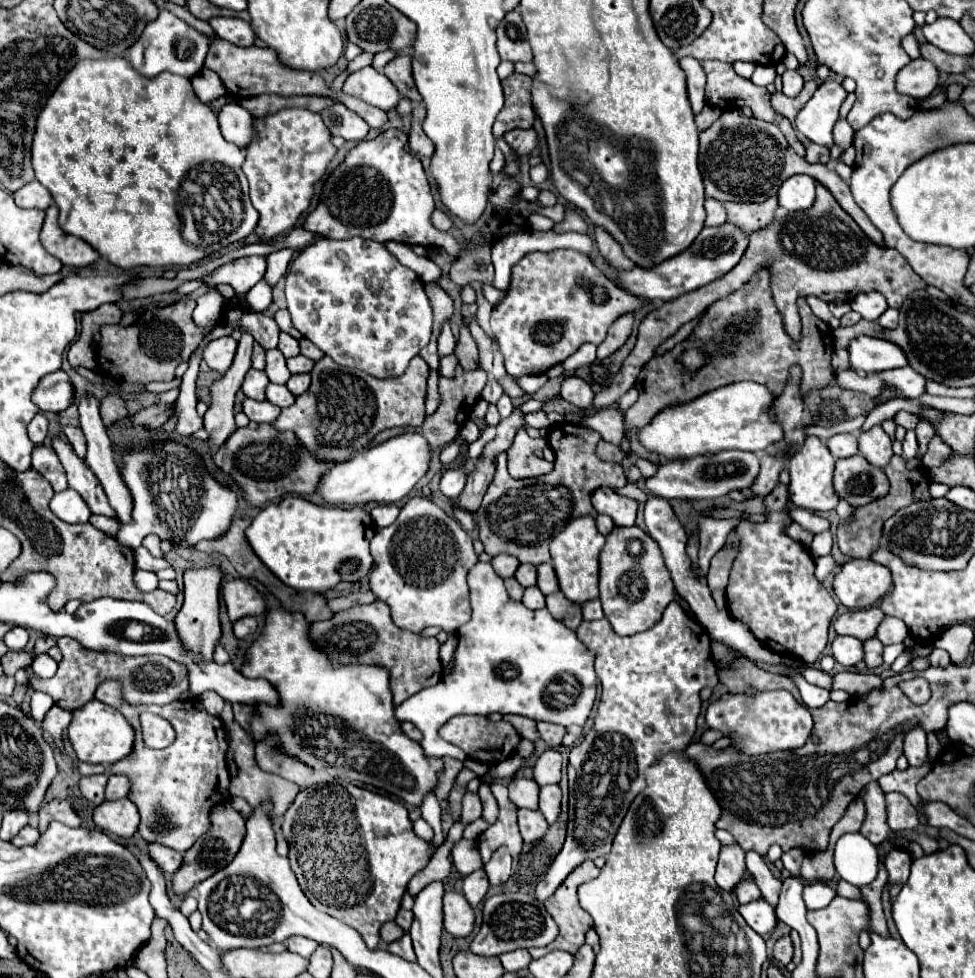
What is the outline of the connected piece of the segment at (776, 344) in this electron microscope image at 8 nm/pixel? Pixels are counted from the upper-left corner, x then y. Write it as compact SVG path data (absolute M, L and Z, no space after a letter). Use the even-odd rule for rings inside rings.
M760 269L750 279L750 285L744 285L736 289L734 293L730 293L728 297L716 301L706 311L706 315L702 317L702 321L698 323L690 339L676 345L670 353L662 357L652 357L644 365L636 381L636 389L640 395L638 395L638 401L624 413L624 423L626 423L624 429L626 431L642 429L662 409L694 401L708 391L714 391L718 387L724 387L736 381L746 381L746 379L756 381L766 385L776 395L780 395L792 365L800 365L804 371L802 393L826 387L834 379L834 369L830 365L830 357L834 351L832 329L818 319L818 333L816 333L816 315L810 311L804 297L798 299L798 311L802 319L800 343L796 343L784 331L782 315L776 309L772 291L770 291L770 273L768 269ZM688 347L702 347L702 351L706 351L710 359L710 363L702 367L696 375L684 373L682 367L676 363L676 357Z

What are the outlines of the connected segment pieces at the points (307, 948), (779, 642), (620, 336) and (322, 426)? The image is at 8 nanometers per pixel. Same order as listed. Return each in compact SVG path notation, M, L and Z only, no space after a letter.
M292 935L290 939L286 939L286 947L288 947L288 951L298 953L308 959L308 955L312 955L312 951L318 947L318 943L312 943L312 939L306 939L300 935Z
M778 485L766 497L766 521L742 521L736 527L740 535L740 553L730 571L728 611L738 621L746 623L766 647L812 665L826 647L836 603L826 587L816 579L814 559L808 549L784 533L784 527L792 521L786 513L786 495L788 489Z
M620 315L608 329L608 337L598 345L598 359L606 359L608 355L612 355L618 347L622 347L626 343L626 339L630 337L632 331L632 323L634 323L634 315Z
M416 355L400 377L376 379L360 369L334 363L330 357L316 361L312 369L312 385L306 393L296 397L296 403L282 409L282 415L274 421L280 431L294 431L298 439L326 461L346 461L364 449L376 433L390 427L418 427L424 413L428 365Z

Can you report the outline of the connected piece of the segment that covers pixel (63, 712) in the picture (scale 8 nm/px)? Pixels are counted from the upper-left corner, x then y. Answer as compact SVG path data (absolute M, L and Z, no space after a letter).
M54 705L54 707L46 713L46 719L44 719L44 723L42 723L42 729L52 735L54 745L60 747L60 749L62 749L62 729L66 729L66 727L70 725L70 719L72 719L72 711Z

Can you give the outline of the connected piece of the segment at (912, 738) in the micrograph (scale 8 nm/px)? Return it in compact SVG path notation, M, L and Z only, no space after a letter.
M914 727L904 737L904 755L910 765L922 765L928 761L926 749L926 731L922 727Z

